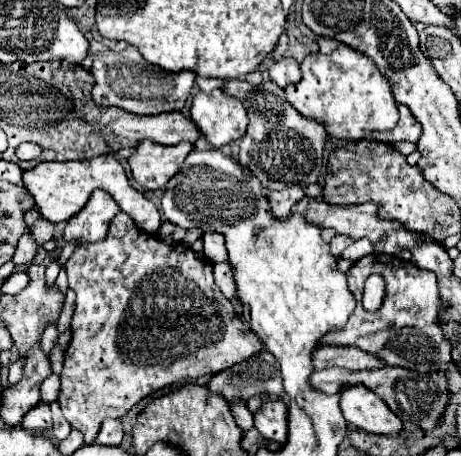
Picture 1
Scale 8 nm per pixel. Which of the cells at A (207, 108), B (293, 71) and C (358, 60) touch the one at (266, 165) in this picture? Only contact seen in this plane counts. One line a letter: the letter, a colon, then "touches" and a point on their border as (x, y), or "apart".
A: touches (243, 106)
B: touches (275, 83)
C: touches (302, 114)

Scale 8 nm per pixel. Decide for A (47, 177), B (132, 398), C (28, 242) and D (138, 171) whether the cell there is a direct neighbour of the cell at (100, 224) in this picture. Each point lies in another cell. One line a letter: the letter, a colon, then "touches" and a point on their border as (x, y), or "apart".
A: touches (90, 198)
B: touches (105, 237)
C: apart
D: apart

